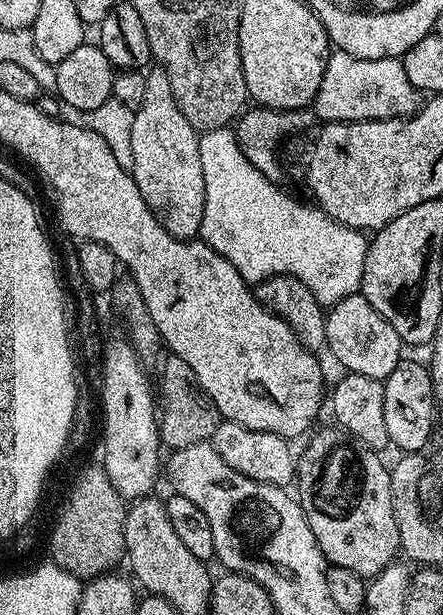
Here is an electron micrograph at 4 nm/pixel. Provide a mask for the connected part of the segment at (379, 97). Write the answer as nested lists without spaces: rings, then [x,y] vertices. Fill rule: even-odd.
[[[334,50],[325,66],[323,81],[319,81],[319,93],[313,98],[311,110],[318,120],[325,123],[361,123],[364,119],[403,119],[412,115],[418,106],[419,92],[411,81],[407,81],[400,58],[355,59],[346,51]]]

